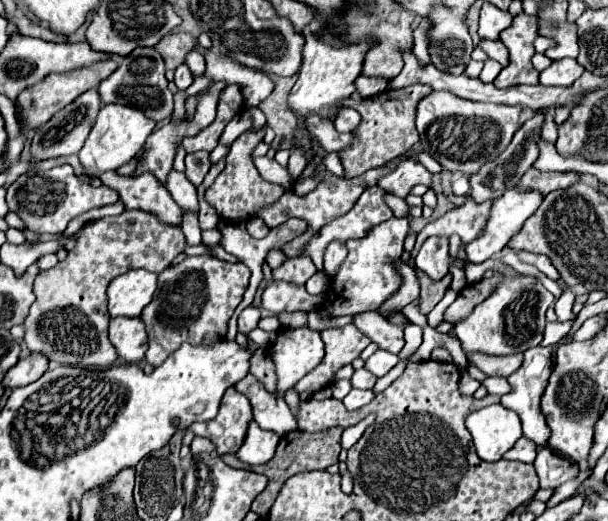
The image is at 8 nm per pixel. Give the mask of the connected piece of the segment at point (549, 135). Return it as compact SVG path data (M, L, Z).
M547 116L541 138L545 138L547 142L557 142L557 126L555 126L555 122L553 122L553 116Z

